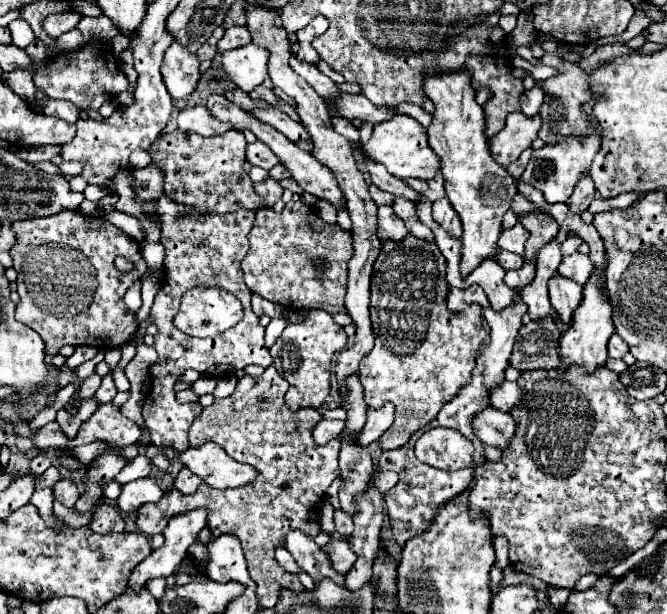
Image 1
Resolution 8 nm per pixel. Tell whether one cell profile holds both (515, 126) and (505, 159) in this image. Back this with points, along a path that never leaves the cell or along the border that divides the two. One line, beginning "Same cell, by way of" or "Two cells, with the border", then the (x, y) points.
Same cell, by way of (508, 143)

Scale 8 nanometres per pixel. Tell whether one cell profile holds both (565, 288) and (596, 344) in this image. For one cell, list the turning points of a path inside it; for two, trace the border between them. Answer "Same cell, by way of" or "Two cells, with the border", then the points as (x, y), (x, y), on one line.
Two cells, with the border (566, 327), (571, 323), (571, 318), (573, 317), (574, 311), (578, 308), (578, 305), (582, 300), (583, 286)

